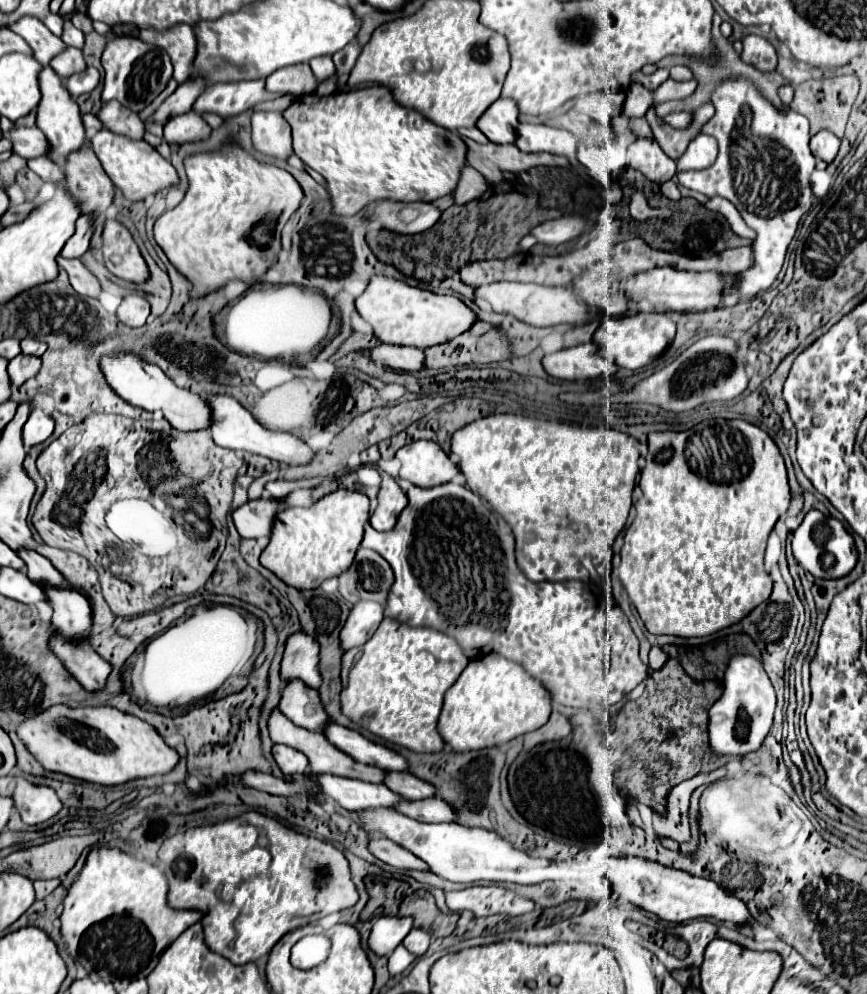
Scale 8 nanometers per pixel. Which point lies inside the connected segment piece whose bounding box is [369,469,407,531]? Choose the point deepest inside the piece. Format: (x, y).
(392, 500)

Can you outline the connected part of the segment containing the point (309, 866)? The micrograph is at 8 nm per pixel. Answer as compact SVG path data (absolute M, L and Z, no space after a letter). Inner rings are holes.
M247 811L215 825L201 825L177 833L163 843L159 859L169 879L169 905L175 909L201 909L205 913L201 923L207 947L235 965L257 961L289 931L307 925L313 917L353 907L359 899L357 887L351 881L349 863L339 849L315 837L287 829L259 811Z

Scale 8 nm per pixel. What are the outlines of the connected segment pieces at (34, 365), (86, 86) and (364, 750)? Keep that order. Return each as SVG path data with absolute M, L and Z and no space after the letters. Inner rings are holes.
M17 355L15 359L9 361L9 377L13 385L23 385L29 377L35 377L41 369L41 359L39 357L29 357L29 355Z
M89 67L89 73L75 73L69 79L65 79L67 91L75 97L93 91L97 85L99 85L99 71L95 67Z
M333 723L333 727L329 727L329 735L325 735L325 737L337 749L345 751L359 763L375 765L375 767L381 767L383 771L409 771L409 763L403 755L399 755L397 751L393 751L385 745L369 741L367 737L363 737L361 733L357 733L353 729Z

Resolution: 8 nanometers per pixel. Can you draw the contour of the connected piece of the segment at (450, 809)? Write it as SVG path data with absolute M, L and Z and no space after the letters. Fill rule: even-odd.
M423 799L423 801L409 801L401 807L395 807L397 811L425 823L451 823L457 821L457 811L453 805L449 805L443 799Z

